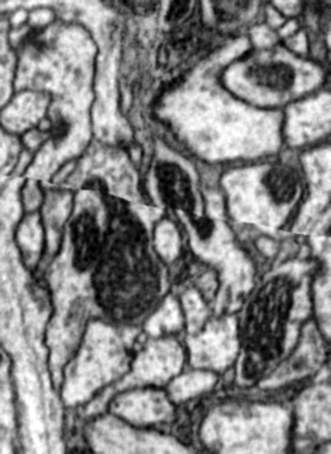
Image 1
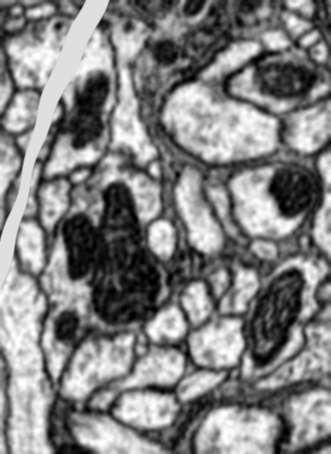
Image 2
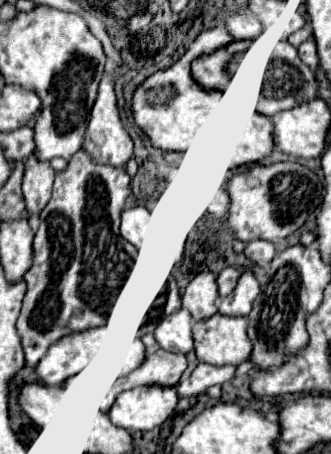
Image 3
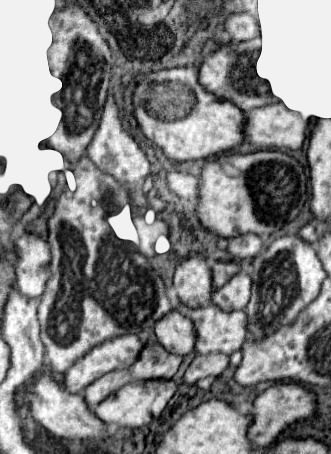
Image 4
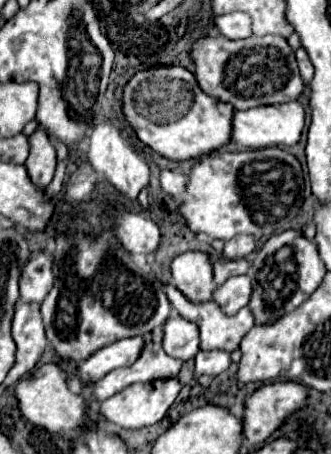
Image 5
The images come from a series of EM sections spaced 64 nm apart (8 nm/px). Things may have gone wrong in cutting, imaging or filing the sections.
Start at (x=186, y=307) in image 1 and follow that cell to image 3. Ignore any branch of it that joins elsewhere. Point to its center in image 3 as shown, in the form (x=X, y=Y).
(x=201, y=297)

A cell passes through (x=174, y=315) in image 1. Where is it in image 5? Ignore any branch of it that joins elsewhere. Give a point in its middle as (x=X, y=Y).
(x=182, y=339)

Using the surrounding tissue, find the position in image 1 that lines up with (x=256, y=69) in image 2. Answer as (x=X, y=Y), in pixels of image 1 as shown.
(x=237, y=63)

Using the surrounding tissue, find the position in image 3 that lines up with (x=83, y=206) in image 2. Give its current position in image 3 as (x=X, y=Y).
(x=65, y=197)

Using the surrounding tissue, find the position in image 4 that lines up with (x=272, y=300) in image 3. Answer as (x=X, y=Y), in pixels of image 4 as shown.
(x=265, y=296)

